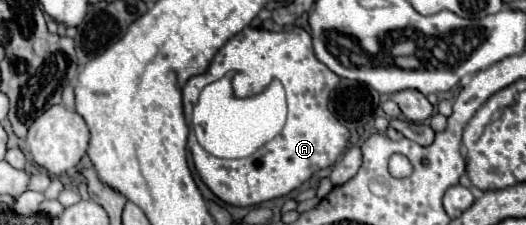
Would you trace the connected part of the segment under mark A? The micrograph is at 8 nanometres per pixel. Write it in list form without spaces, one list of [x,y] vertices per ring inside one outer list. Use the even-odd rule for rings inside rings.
[[[244,27],[214,55],[206,73],[190,77],[184,85],[184,115],[192,115],[192,107],[198,101],[198,91],[202,91],[206,83],[222,79],[228,71],[238,71],[236,95],[248,95],[250,91],[258,91],[266,83],[270,83],[270,79],[280,79],[286,89],[286,99],[290,107],[286,127],[272,143],[262,149],[262,153],[258,151],[250,159],[218,159],[204,151],[194,137],[188,139],[188,147],[192,151],[198,175],[208,185],[208,189],[225,204],[252,207],[282,197],[308,181],[314,171],[334,165],[336,159],[342,155],[342,149],[348,145],[350,131],[340,125],[328,109],[330,96],[340,83],[340,77],[334,75],[324,63],[320,63],[312,49],[314,47],[310,33],[302,27],[280,33],[258,27]]]

